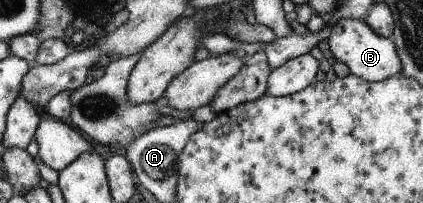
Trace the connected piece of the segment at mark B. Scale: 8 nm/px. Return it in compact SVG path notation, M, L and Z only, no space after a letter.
M340 17L329 30L328 44L336 61L344 62L352 75L367 81L390 78L401 72L401 63L392 38L387 39L372 32L365 19Z

